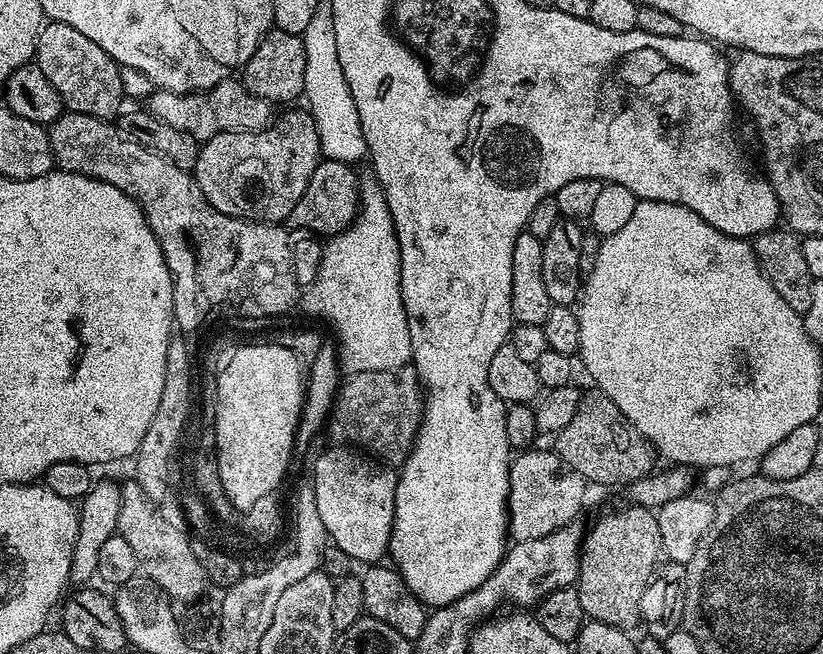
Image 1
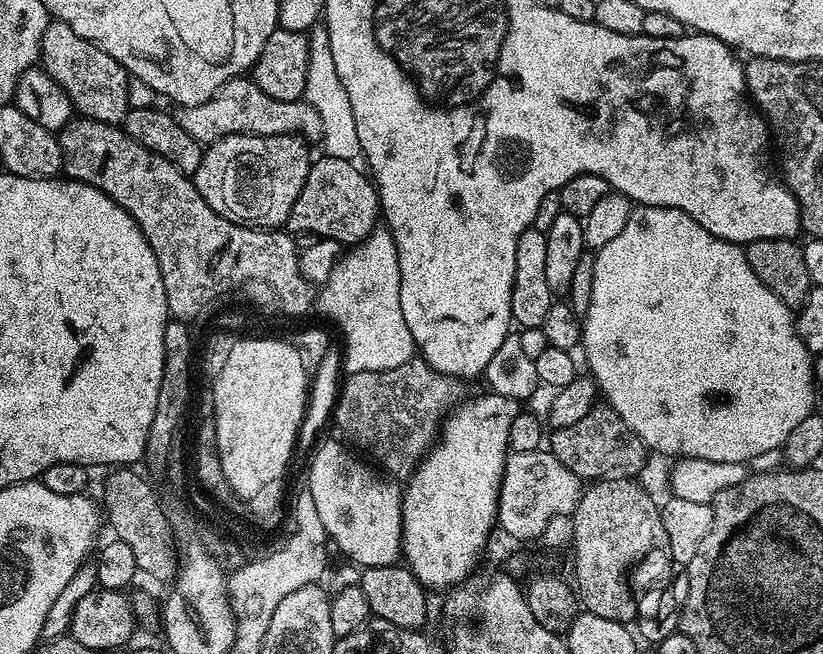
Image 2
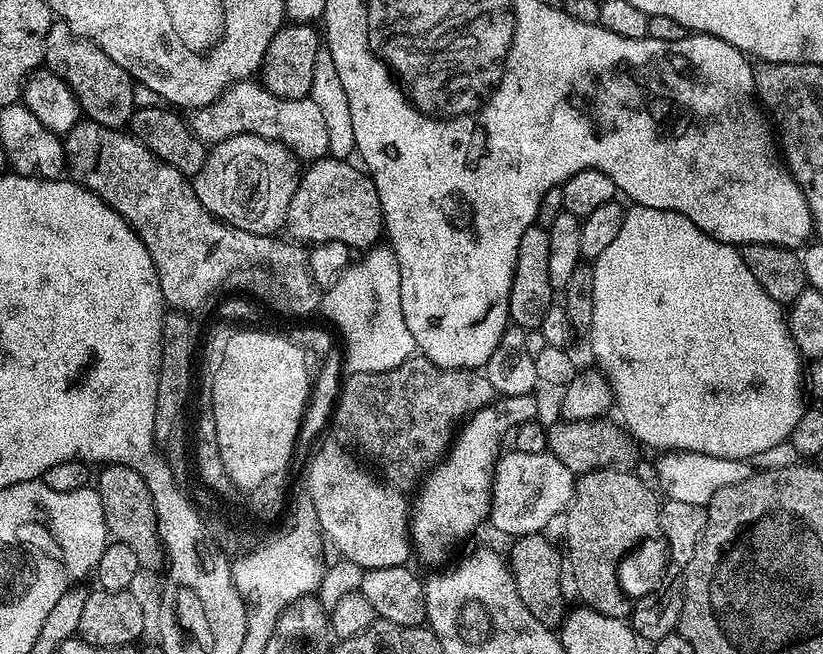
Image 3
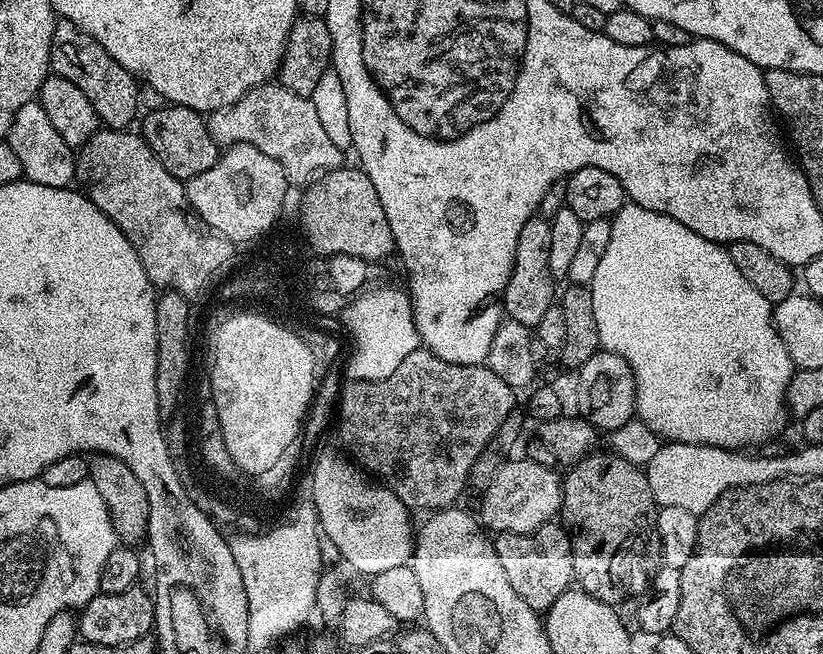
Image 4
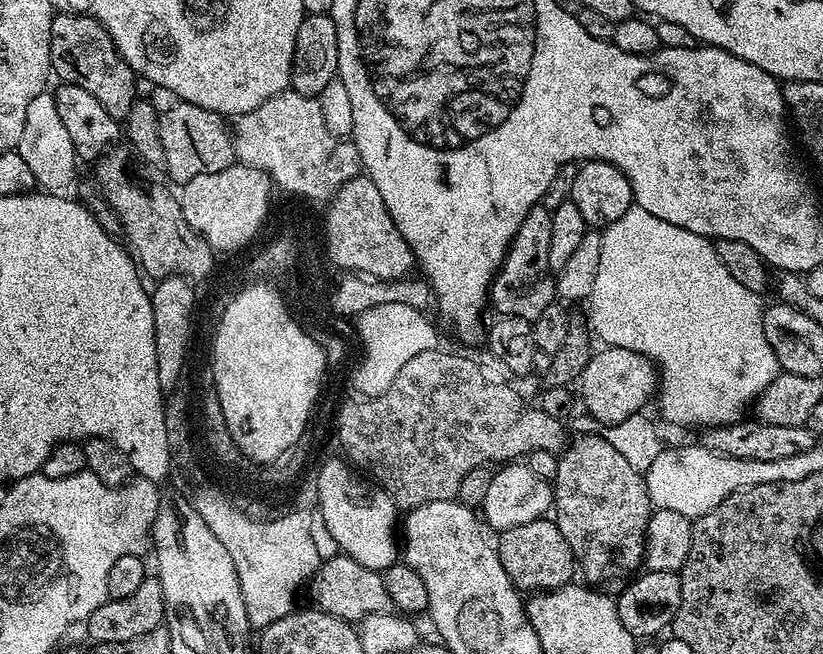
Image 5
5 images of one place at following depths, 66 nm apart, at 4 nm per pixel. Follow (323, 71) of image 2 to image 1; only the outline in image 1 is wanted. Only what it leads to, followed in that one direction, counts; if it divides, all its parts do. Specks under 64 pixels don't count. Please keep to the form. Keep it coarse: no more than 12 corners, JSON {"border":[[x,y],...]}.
{"border":[[331,7],[303,34],[308,100],[320,155],[368,155],[358,106],[338,63]]}

